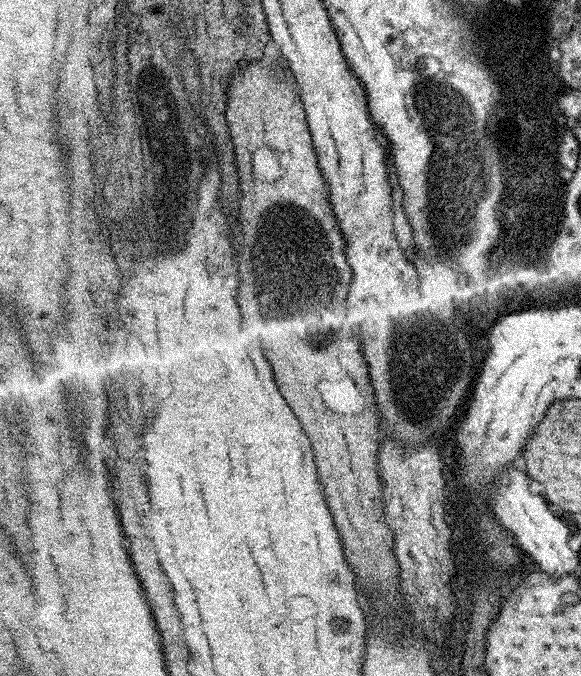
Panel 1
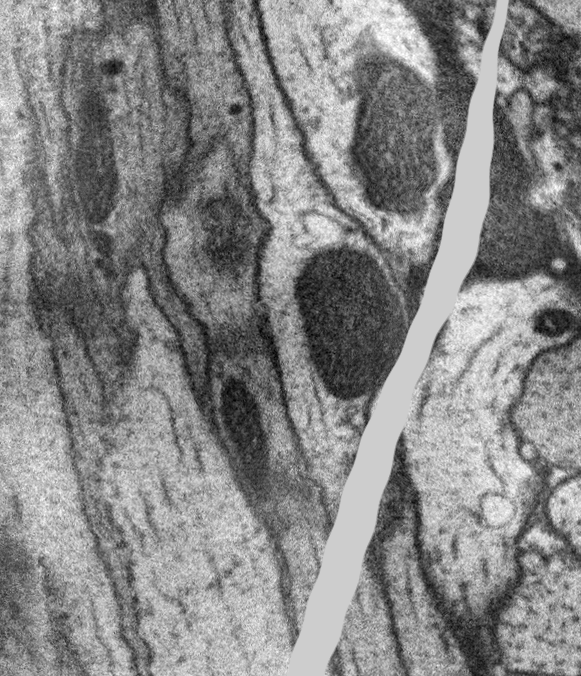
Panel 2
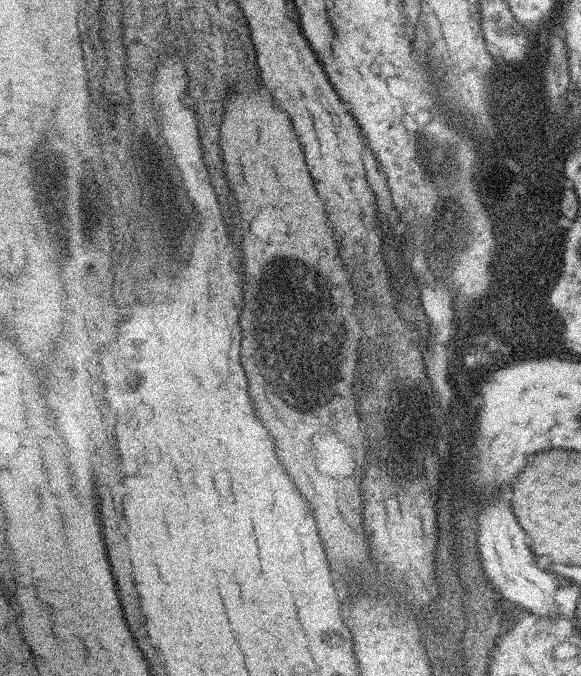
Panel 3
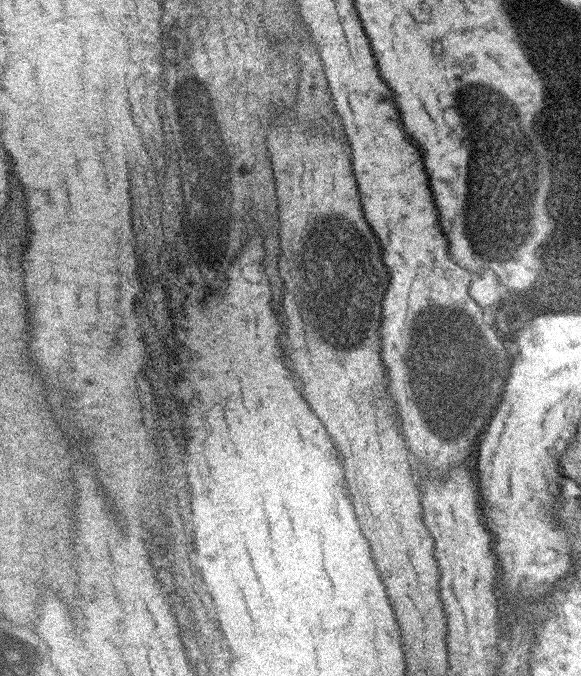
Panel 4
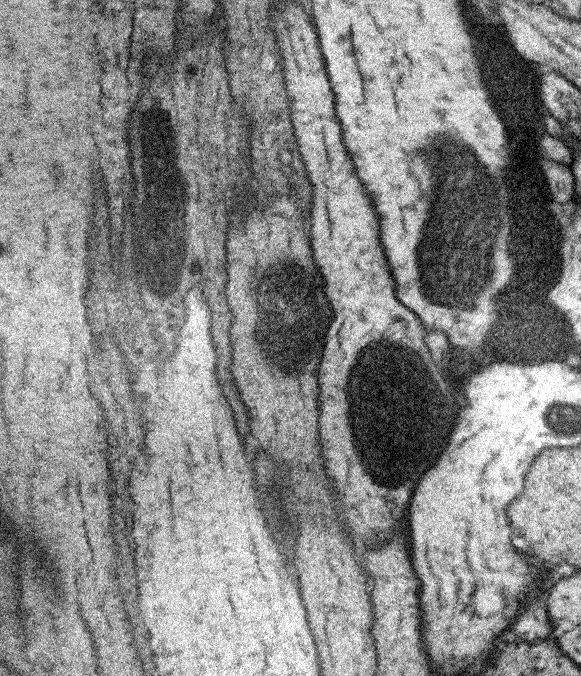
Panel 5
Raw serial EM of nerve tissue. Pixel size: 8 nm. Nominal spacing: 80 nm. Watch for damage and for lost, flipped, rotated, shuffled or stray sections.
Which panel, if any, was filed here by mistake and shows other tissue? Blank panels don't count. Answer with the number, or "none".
none

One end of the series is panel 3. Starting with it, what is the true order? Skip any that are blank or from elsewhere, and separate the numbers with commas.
3, 1, 4, 5, 2

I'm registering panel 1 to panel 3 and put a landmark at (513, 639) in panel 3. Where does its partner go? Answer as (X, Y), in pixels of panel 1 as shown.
(518, 586)

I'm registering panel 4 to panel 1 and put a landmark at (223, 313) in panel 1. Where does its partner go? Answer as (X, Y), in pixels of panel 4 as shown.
(271, 319)

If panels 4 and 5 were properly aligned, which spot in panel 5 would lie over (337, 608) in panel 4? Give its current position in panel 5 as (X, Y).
(269, 641)

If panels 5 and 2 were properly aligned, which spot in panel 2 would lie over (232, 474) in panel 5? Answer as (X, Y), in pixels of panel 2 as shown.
(195, 395)

